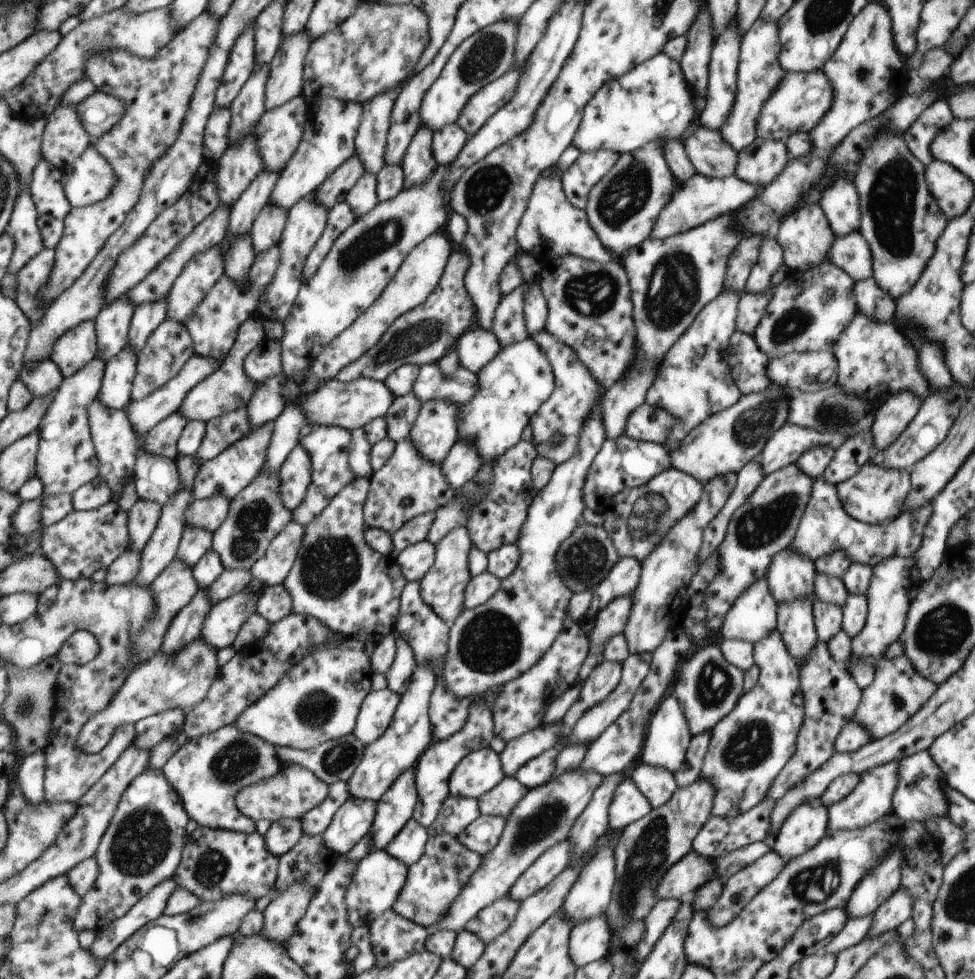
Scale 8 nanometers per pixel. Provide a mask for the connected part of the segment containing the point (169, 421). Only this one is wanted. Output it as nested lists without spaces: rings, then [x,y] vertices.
[[[180,411],[161,420],[146,436],[142,446],[149,452],[166,458],[178,456],[177,442],[188,419]]]

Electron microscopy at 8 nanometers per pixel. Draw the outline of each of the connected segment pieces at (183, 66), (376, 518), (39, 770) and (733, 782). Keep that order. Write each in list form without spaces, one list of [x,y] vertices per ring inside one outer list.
[[[206,10],[198,15],[190,24],[186,25],[177,35],[157,54],[156,59],[146,60],[134,56],[126,51],[103,51],[89,59],[85,66],[85,78],[90,79],[98,91],[111,93],[120,97],[127,106],[127,112],[123,120],[110,133],[102,136],[97,141],[92,141],[99,153],[111,164],[117,176],[115,188],[106,199],[90,207],[72,209],[65,218],[63,235],[56,248],[56,268],[53,269],[51,279],[46,287],[39,292],[39,299],[43,302],[43,308],[48,308],[51,302],[64,292],[78,277],[82,276],[88,266],[95,260],[107,240],[113,233],[123,226],[124,219],[141,195],[145,174],[176,142],[185,117],[189,112],[192,98],[200,84],[201,75],[209,57],[210,47],[217,40],[221,18]]]
[[[410,436],[395,443],[396,448],[388,462],[374,471],[363,508],[367,528],[380,529],[393,535],[405,522],[414,517],[435,512],[456,495],[444,476],[441,464],[424,456],[425,451],[415,447]]]
[[[44,747],[36,750],[35,753],[26,755],[20,770],[18,770],[18,786],[23,790],[24,796],[31,803],[38,804],[44,800],[43,780],[45,779],[46,761]]]
[[[778,630],[757,642],[753,653],[759,668],[757,683],[743,693],[734,710],[711,730],[699,774],[699,780],[708,781],[715,789],[712,817],[732,818],[762,802],[797,749],[797,734],[804,716],[799,666]]]

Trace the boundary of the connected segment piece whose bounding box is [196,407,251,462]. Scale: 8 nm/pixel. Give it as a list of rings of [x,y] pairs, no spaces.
[[[240,407],[238,410],[219,416],[218,419],[206,422],[205,435],[196,454],[201,462],[216,458],[231,444],[251,432],[245,408]]]

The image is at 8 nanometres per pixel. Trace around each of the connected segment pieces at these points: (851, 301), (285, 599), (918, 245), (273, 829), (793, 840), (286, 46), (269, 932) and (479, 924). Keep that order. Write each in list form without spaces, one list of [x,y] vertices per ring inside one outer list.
[[[829,258],[806,271],[789,271],[782,282],[774,287],[772,298],[753,334],[758,348],[769,359],[782,358],[793,352],[825,351],[832,348],[832,344],[838,341],[838,336],[846,330],[848,320],[851,321],[856,316],[854,285],[855,280],[838,268]]]
[[[282,583],[266,587],[262,592],[257,602],[257,613],[271,625],[293,612],[292,597]]]
[[[884,134],[876,140],[876,144],[872,144],[872,148],[868,148],[868,152],[864,152],[854,184],[860,196],[859,232],[868,242],[873,256],[873,279],[878,288],[890,294],[892,300],[898,300],[902,294],[910,292],[927,262],[934,256],[936,243],[948,220],[928,188],[924,164],[910,152],[902,135]]]
[[[285,818],[273,821],[263,837],[268,850],[279,857],[286,854],[302,835],[304,834],[300,820]]]
[[[802,803],[782,823],[772,850],[787,863],[815,847],[828,832],[828,809],[819,803]]]
[[[306,29],[282,39],[269,64],[265,86],[267,110],[287,103],[303,91],[303,68],[310,44],[311,36]]]
[[[305,880],[293,882],[288,888],[282,892],[277,892],[272,901],[266,906],[263,911],[264,928],[260,935],[266,938],[274,939],[280,944],[283,944],[292,936],[294,927],[300,918],[305,915],[308,908],[314,887],[310,886]]]
[[[508,895],[494,901],[471,918],[464,929],[475,934],[483,943],[491,943],[502,934],[514,920],[520,901],[512,900]]]

